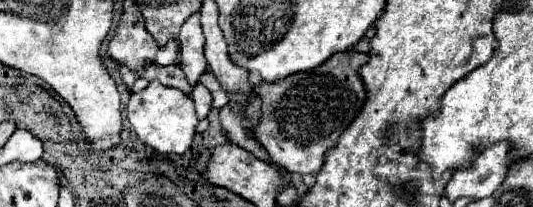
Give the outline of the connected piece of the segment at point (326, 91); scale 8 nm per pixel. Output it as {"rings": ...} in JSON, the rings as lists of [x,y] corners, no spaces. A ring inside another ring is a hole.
{"rings":[[[346,50],[330,56],[322,66],[302,72],[302,74],[292,74],[290,78],[282,78],[282,82],[262,82],[254,90],[258,90],[258,98],[262,98],[262,122],[258,124],[258,142],[260,146],[266,148],[270,154],[272,162],[290,174],[318,174],[322,168],[322,160],[328,148],[336,144],[340,134],[348,128],[348,124],[354,120],[354,116],[360,112],[366,90],[364,84],[358,76],[358,68],[368,61],[367,53],[356,52],[356,50]]]}

